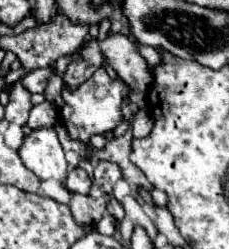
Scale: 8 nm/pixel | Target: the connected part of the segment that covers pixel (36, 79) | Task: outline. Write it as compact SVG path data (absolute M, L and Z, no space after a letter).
M39 69L39 71L29 71L27 75L23 75L21 83L27 91L31 93L43 93L45 91L45 79L49 79L53 73L53 69Z

